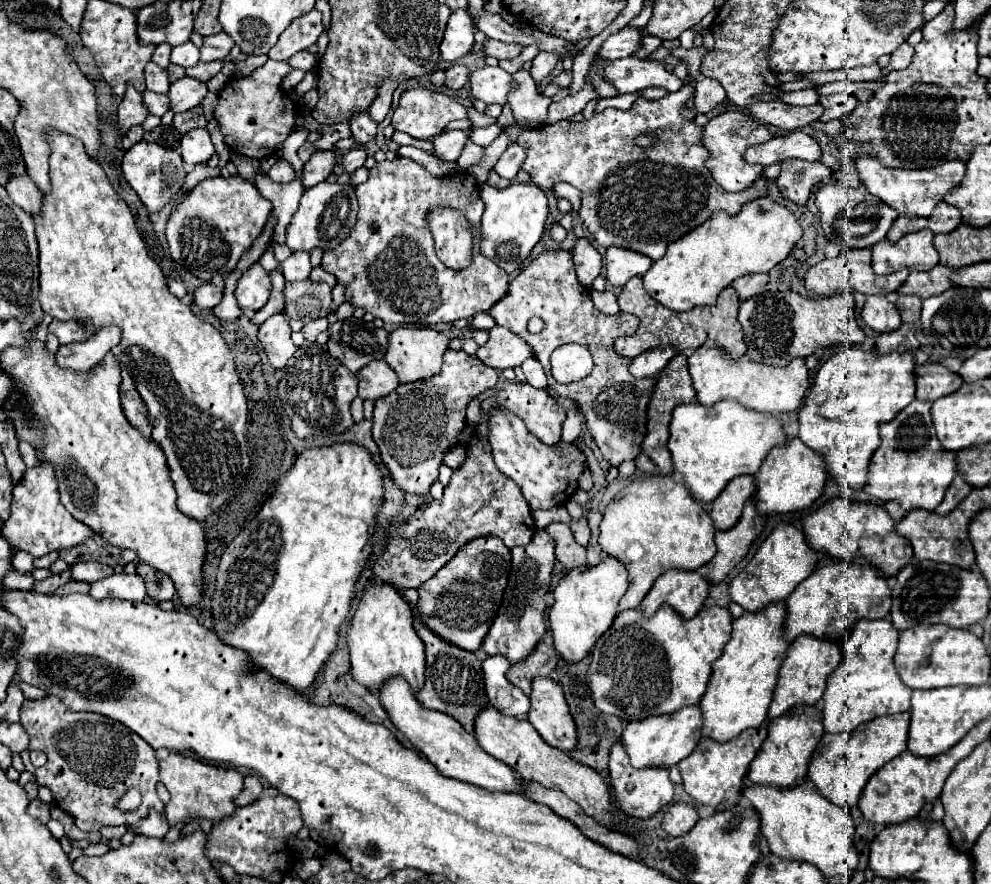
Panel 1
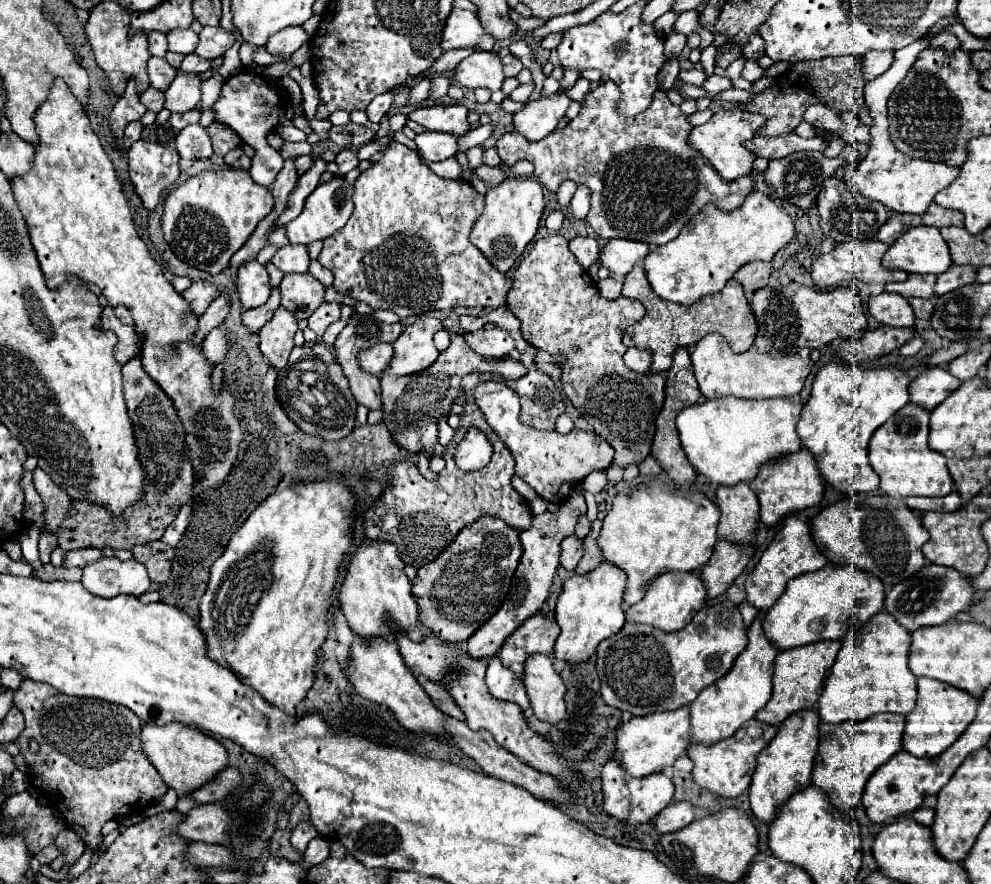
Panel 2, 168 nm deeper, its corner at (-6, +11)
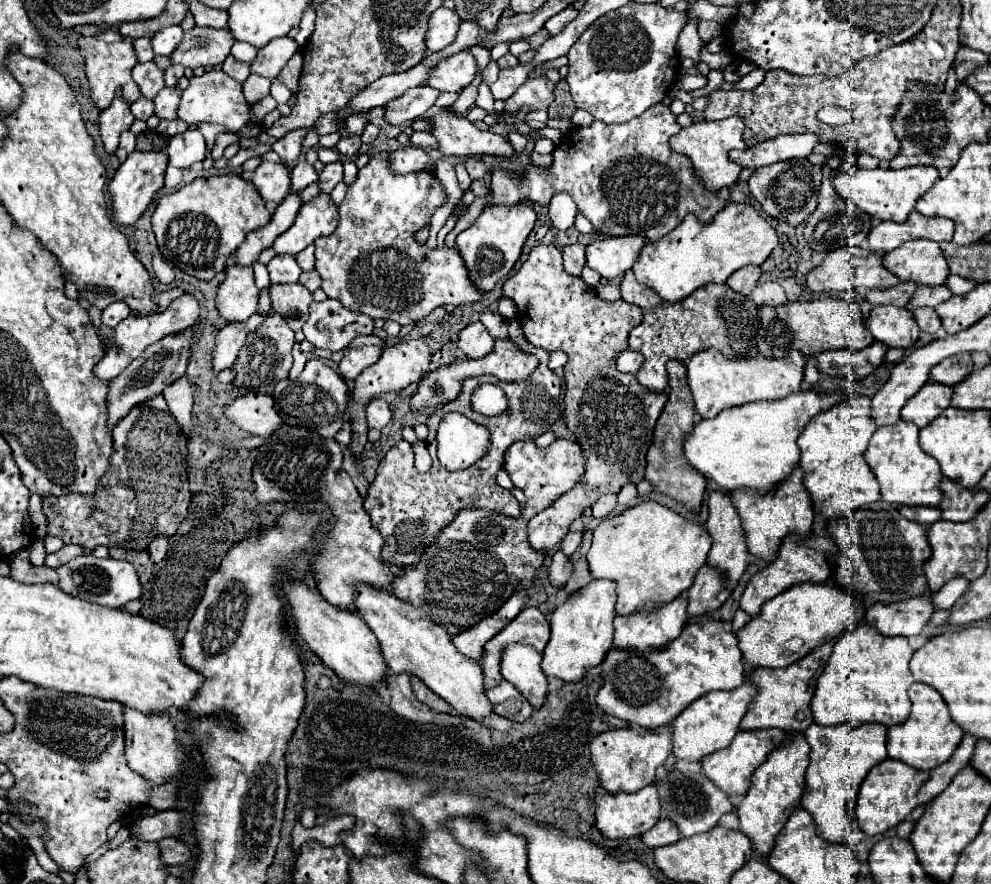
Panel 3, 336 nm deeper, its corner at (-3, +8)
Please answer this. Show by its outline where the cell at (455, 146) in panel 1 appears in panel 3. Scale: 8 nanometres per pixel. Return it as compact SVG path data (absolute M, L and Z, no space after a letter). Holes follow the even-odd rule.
M401 146L395 152L391 152L391 170L395 174L407 174L407 172L419 172L425 170L425 166L431 162L431 156L425 148L417 146Z

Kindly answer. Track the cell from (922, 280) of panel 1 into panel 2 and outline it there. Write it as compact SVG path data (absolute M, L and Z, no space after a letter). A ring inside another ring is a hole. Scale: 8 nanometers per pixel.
M908 275L908 279L902 281L902 283L886 283L884 291L898 293L898 295L902 295L906 299L910 299L910 297L932 297L934 281L936 281L936 277Z

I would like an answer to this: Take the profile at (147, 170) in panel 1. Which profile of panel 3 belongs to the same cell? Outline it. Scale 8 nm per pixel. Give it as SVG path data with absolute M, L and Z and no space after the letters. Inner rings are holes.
M131 152L127 160L117 168L113 180L109 182L109 194L113 198L113 210L115 218L123 226L133 226L141 214L151 204L153 196L163 188L165 180L165 168L167 168L167 156L163 152Z

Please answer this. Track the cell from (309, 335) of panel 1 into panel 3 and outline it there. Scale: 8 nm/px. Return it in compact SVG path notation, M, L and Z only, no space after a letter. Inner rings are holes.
M327 298L325 302L313 302L309 312L303 334L317 348L337 352L343 350L357 334L373 332L373 320L369 316L343 308L339 300Z

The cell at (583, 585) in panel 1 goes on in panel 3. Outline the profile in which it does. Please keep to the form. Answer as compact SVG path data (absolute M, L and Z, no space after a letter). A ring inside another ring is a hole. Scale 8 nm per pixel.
M591 580L581 590L573 592L553 614L551 614L551 640L543 652L543 672L563 682L577 682L583 674L599 666L603 656L613 644L613 618L617 584L613 580Z

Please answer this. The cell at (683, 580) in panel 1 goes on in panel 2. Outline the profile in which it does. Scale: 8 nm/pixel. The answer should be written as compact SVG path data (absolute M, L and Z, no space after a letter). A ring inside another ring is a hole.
M696 571L694 573L664 573L650 583L642 601L626 609L626 621L652 625L654 629L672 633L686 627L692 621L692 617L704 607L704 603L706 603L706 589Z

